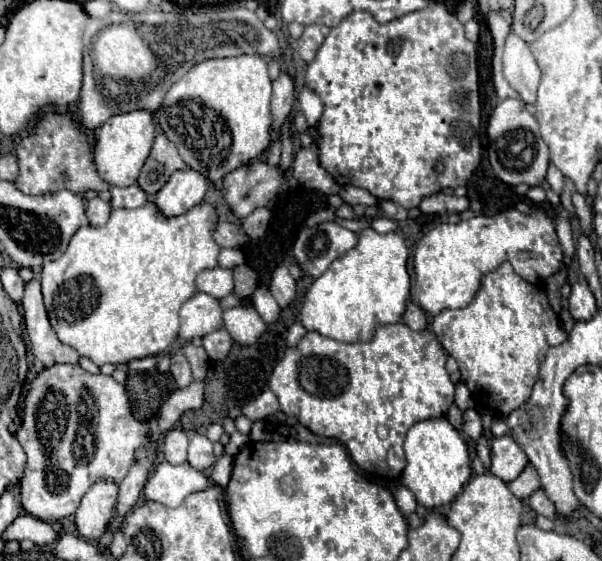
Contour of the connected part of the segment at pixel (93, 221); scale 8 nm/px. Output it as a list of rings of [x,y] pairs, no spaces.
[[[92,198],[88,200],[88,206],[86,206],[86,216],[90,220],[90,226],[104,226],[108,222],[108,216],[110,216],[112,208],[108,202],[100,200],[100,198]]]

